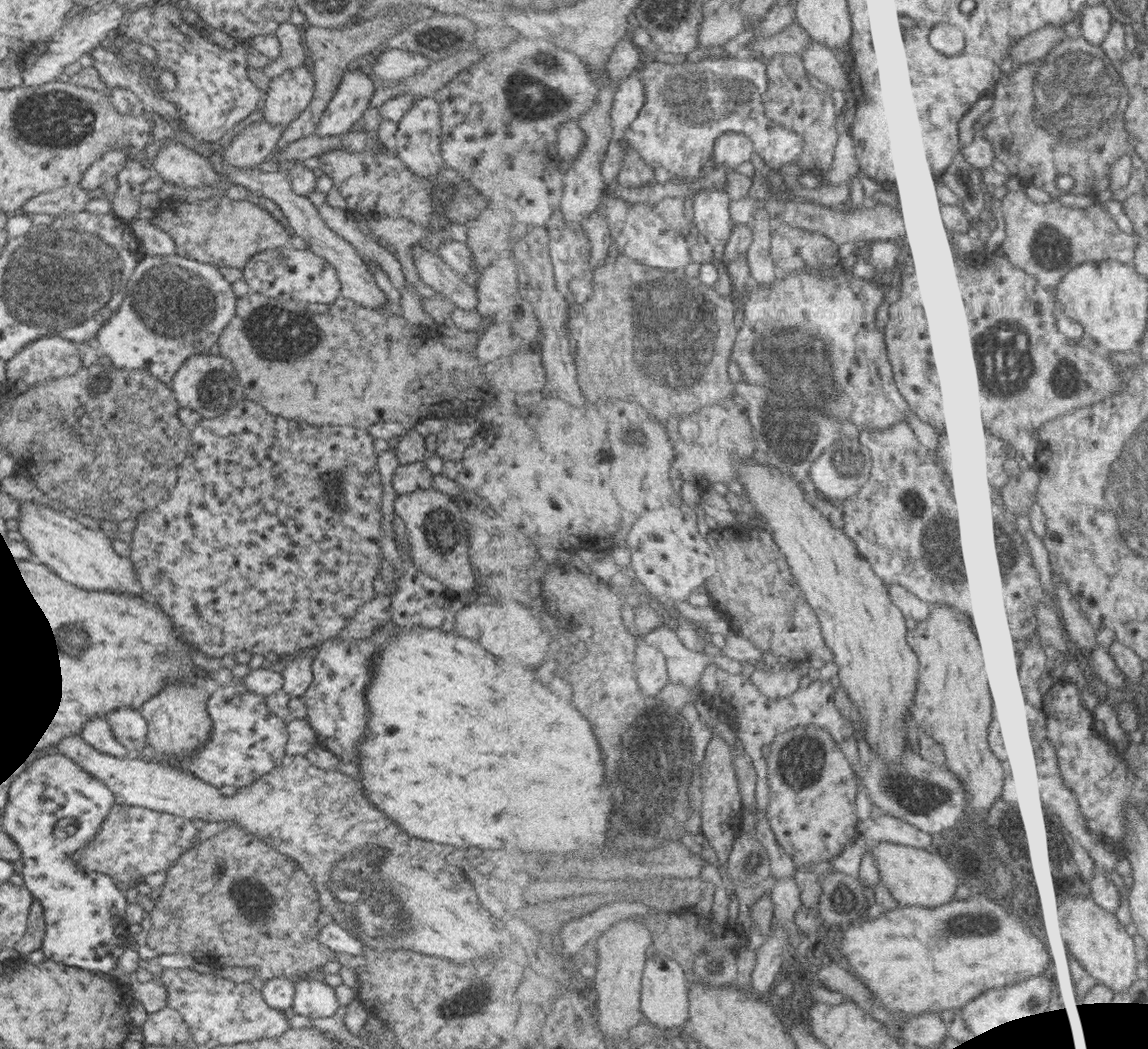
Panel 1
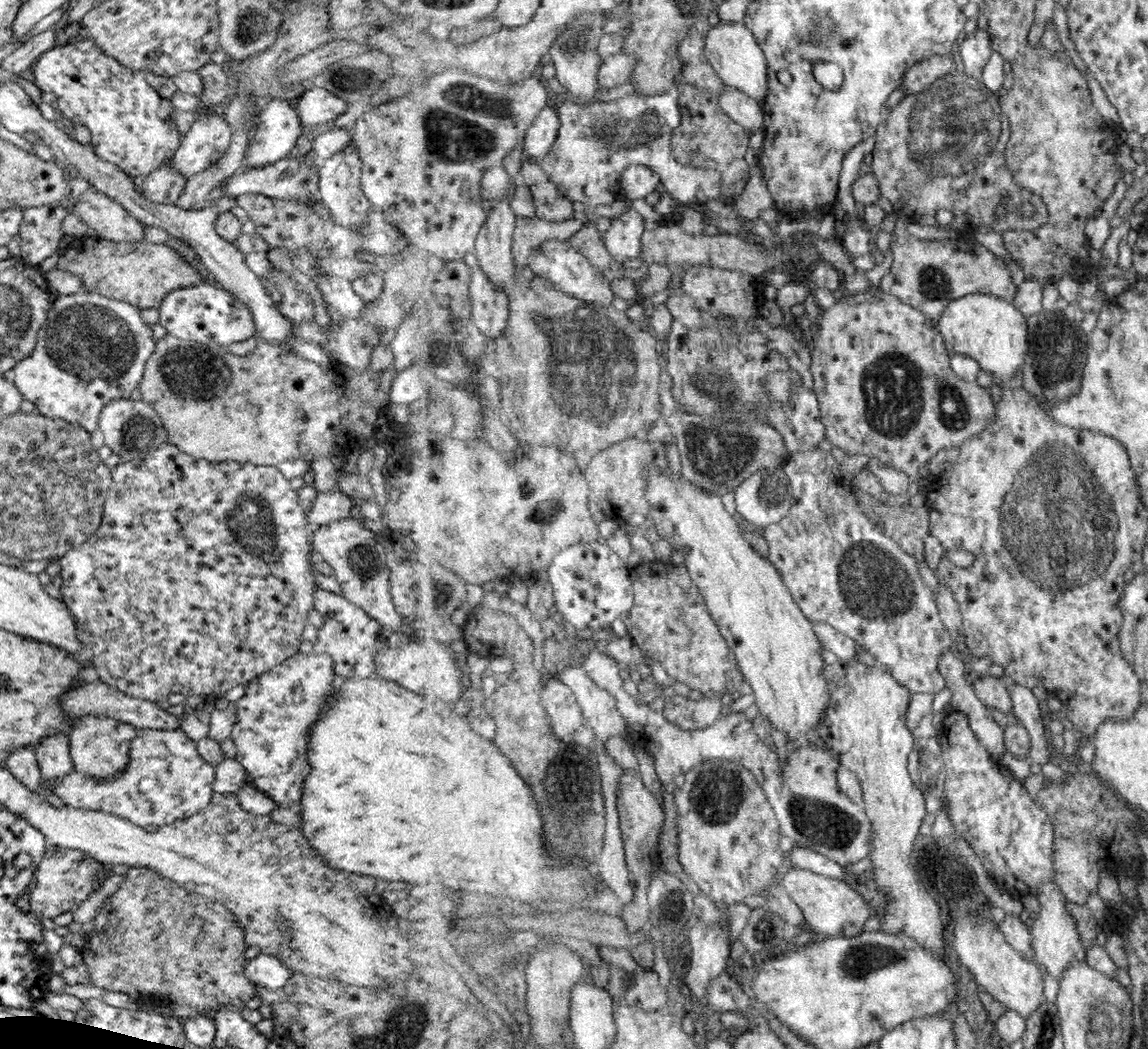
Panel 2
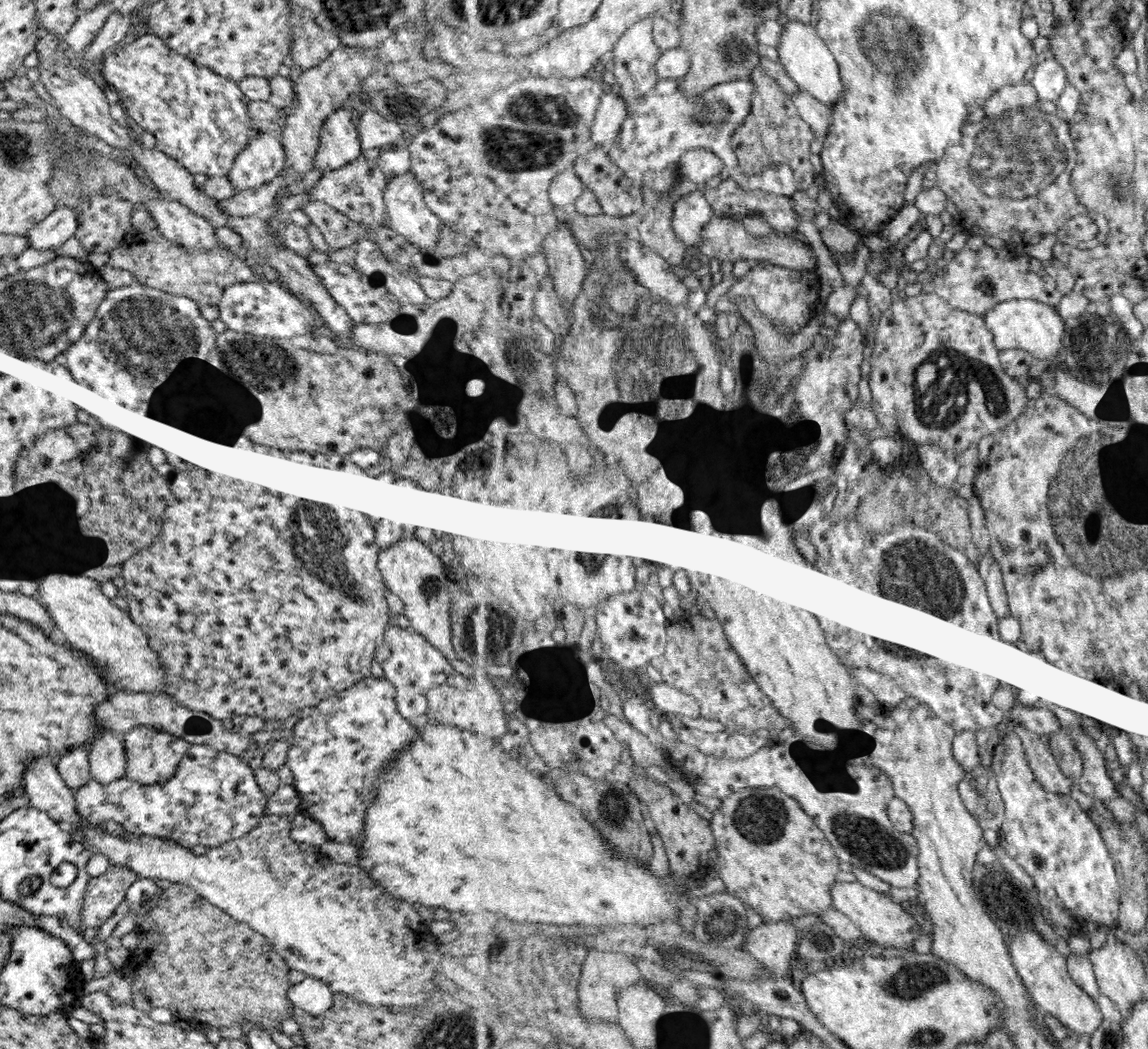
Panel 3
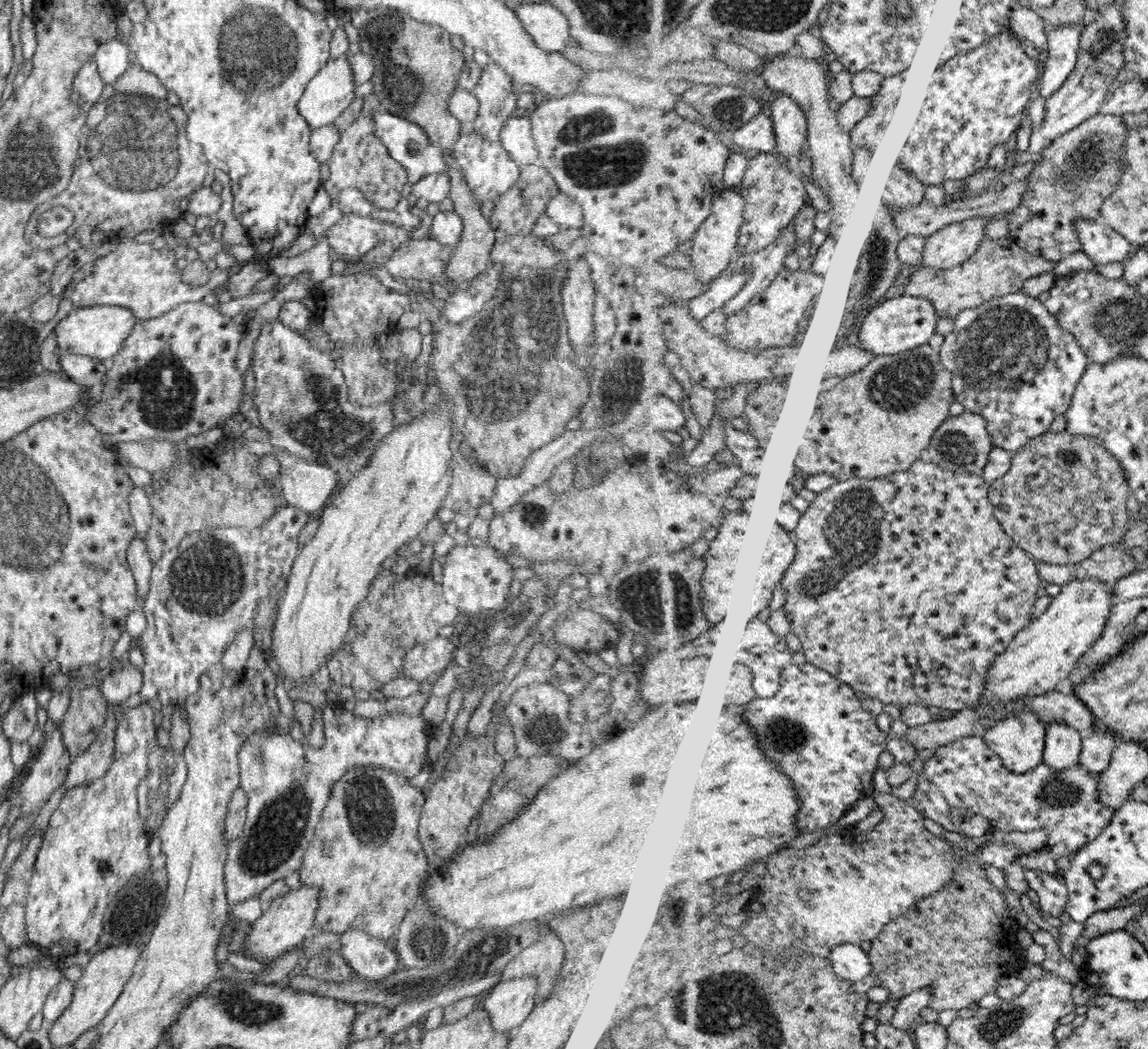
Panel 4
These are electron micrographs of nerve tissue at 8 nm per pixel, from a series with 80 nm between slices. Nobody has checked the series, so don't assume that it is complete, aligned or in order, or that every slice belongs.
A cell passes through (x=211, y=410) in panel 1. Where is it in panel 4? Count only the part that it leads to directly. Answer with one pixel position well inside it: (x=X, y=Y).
(x=963, y=444)

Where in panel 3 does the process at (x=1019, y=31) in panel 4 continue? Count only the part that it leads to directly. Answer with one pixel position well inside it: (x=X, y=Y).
(x=116, y=27)

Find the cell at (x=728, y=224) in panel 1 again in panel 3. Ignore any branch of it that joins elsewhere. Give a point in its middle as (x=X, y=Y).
(x=691, y=214)

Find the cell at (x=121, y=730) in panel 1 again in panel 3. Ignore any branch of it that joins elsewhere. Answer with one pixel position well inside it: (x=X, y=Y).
(x=107, y=759)

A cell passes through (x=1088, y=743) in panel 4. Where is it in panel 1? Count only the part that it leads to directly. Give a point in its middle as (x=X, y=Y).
(x=96, y=731)

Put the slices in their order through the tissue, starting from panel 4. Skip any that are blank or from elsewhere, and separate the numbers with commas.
4, 3, 2, 1

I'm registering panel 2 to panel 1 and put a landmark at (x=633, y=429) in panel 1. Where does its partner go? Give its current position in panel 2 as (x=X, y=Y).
(x=556, y=462)

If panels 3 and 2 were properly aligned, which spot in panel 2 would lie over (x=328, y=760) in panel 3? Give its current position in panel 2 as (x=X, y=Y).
(x=273, y=734)

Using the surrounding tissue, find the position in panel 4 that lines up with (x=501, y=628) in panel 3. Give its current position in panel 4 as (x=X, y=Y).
(x=642, y=595)

